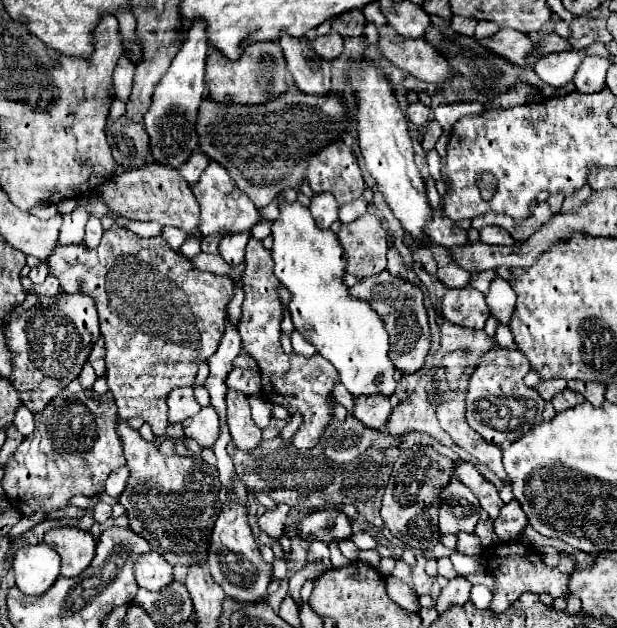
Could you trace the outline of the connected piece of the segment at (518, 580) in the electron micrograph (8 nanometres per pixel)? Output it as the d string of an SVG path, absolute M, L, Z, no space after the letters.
M499 542L493 544L485 550L485 562L487 562L487 572L497 576L497 588L493 590L493 602L491 610L495 612L505 612L509 604L523 592L547 592L551 596L567 596L567 574L559 572L557 568L547 568L541 562L541 552L537 548L523 546L519 542Z

